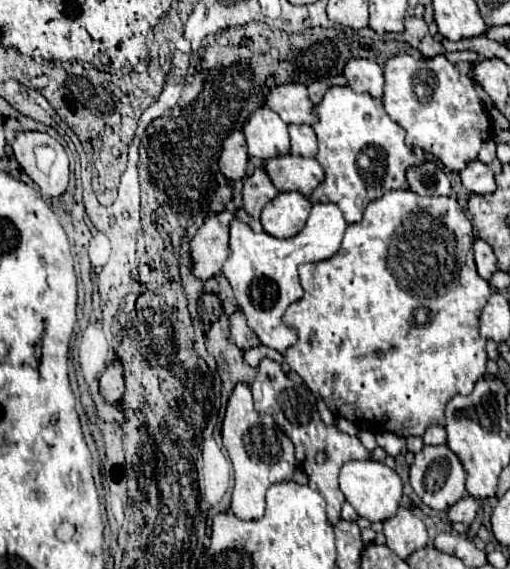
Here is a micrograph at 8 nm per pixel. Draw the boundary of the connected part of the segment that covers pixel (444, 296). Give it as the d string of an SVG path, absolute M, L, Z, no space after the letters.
M392 190L386 192L382 198L374 200L372 204L368 204L362 222L350 224L346 228L342 246L332 258L300 266L300 282L304 286L304 296L300 302L292 304L284 314L284 322L298 330L298 344L292 350L286 350L284 358L292 368L292 372L296 372L312 392L322 396L322 400L326 402L326 406L336 418L346 418L354 422L360 430L370 430L374 434L392 432L398 436L422 436L424 430L432 424L444 426L444 408L448 400L452 400L452 396L456 394L468 396L474 390L476 380L480 380L480 376L486 374L488 354L486 354L486 340L482 340L478 334L478 318L480 318L480 308L484 308L492 290L488 282L480 278L476 272L472 242L474 242L472 224L462 212L454 196L428 198L428 196L416 196L410 190Z

